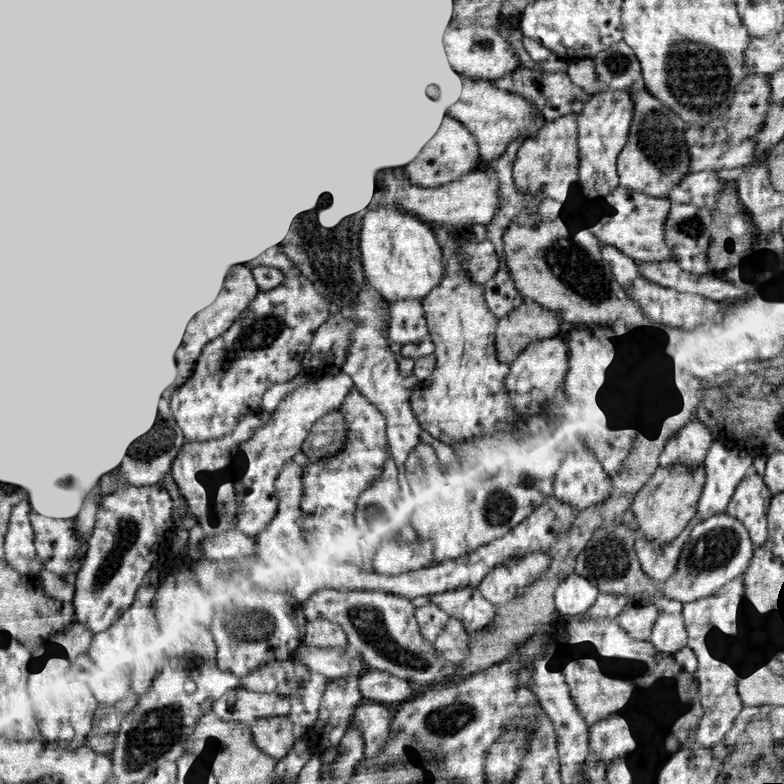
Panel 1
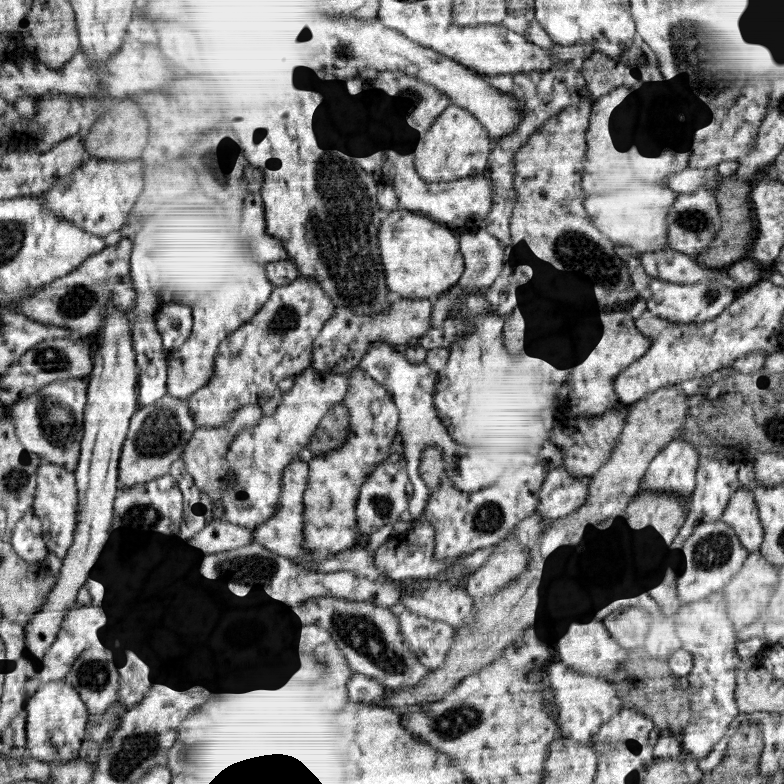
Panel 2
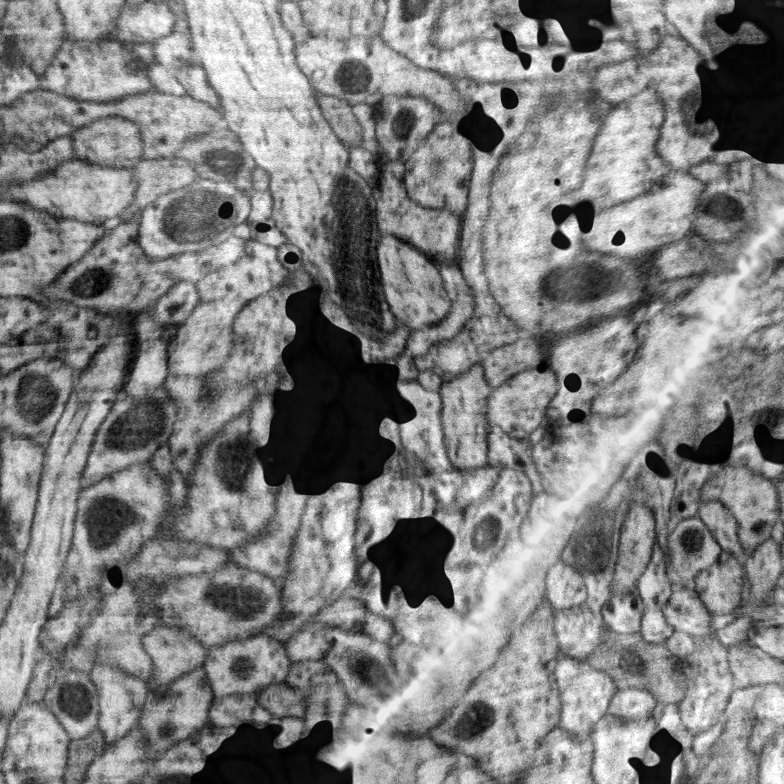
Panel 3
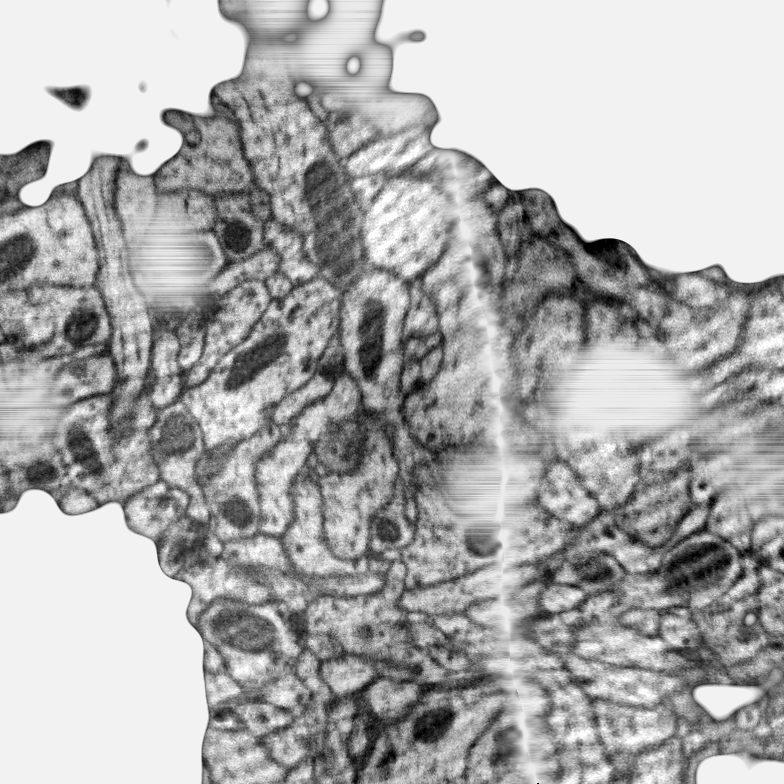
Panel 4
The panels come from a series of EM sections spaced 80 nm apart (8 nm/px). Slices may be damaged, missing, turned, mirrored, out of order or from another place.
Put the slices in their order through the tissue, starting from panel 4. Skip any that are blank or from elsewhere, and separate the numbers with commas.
4, 1, 2, 3

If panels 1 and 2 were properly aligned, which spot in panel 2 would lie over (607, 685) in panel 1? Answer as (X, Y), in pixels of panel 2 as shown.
(597, 691)

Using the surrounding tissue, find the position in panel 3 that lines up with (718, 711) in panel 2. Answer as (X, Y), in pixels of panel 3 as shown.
(712, 687)

